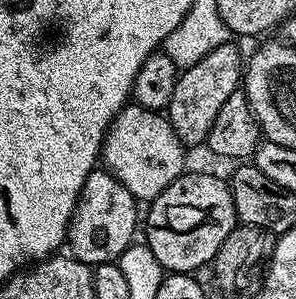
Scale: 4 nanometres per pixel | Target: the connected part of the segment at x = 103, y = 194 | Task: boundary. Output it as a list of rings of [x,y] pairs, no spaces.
[[[95,167],[78,196],[78,205],[70,220],[68,249],[79,261],[91,267],[117,262],[120,254],[135,240],[134,228],[140,225],[139,202],[105,167]]]

